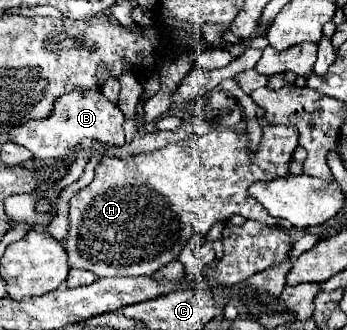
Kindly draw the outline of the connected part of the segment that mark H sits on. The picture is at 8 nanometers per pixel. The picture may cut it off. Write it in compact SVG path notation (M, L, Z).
M266 125L256 157L248 157L248 135L236 129L214 127L208 135L188 137L180 143L166 145L162 149L130 155L130 157L108 157L96 167L94 181L80 189L70 199L68 215L68 237L64 249L68 253L68 265L74 269L92 271L96 277L140 277L154 275L166 263L178 259L182 247L196 233L208 233L208 229L230 215L242 215L244 219L260 221L264 225L278 225L266 209L248 195L248 187L254 181L270 181L288 173L288 161L298 145L298 131L288 125Z

